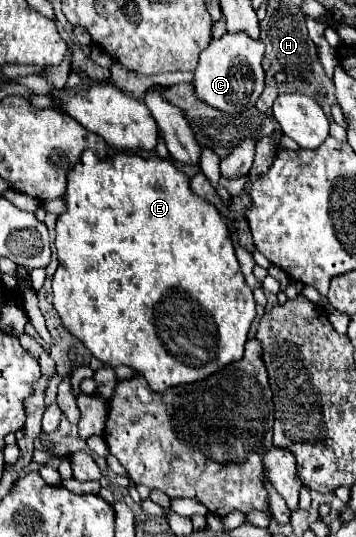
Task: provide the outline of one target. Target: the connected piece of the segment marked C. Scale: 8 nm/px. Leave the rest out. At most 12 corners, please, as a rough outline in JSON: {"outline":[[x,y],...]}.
{"outline":[[223,34],[201,52],[195,92],[223,112],[255,106],[265,42]]}

